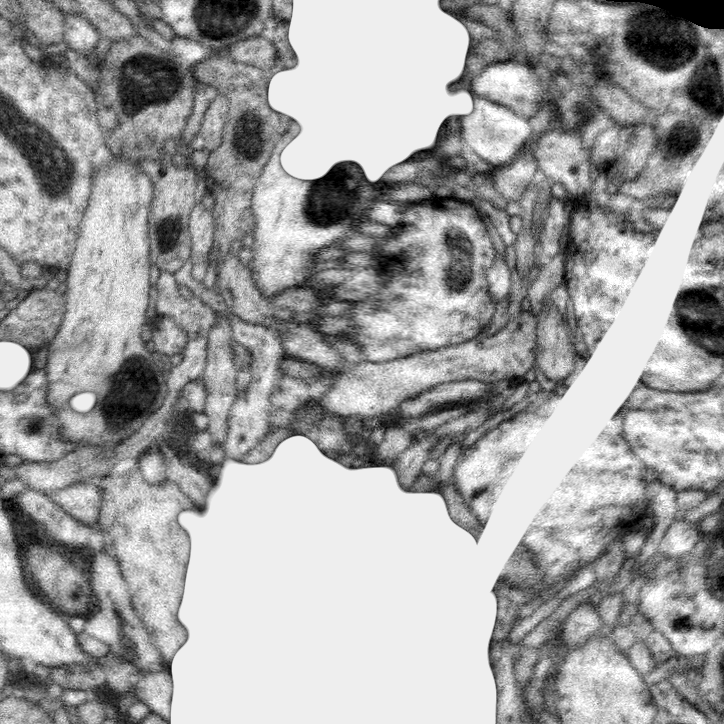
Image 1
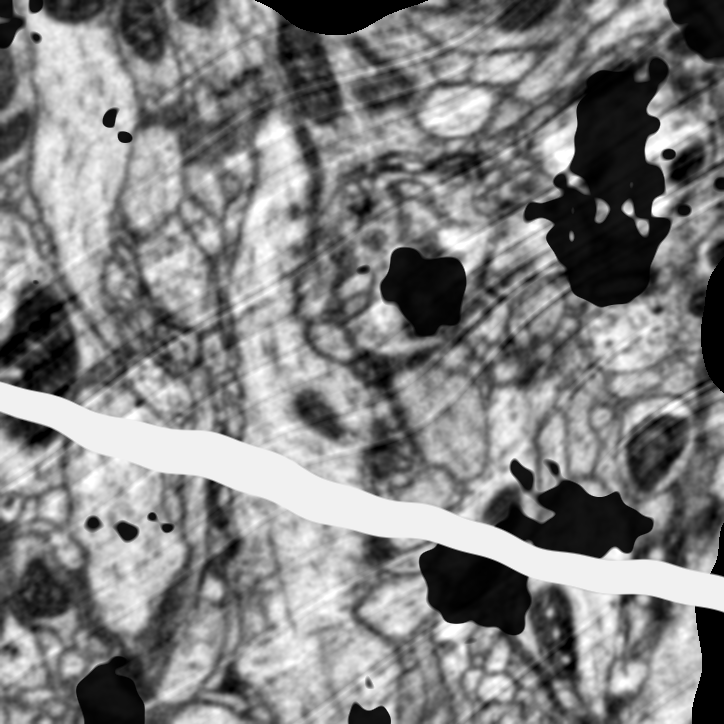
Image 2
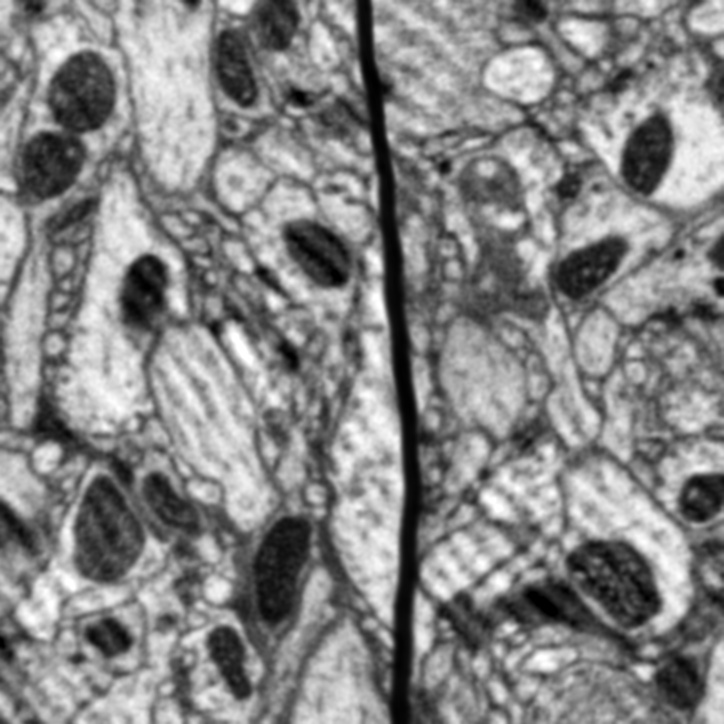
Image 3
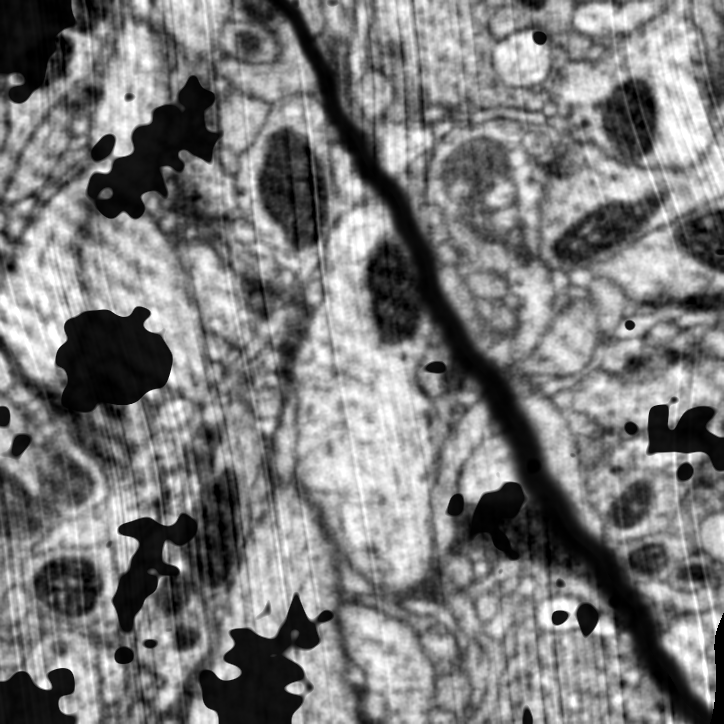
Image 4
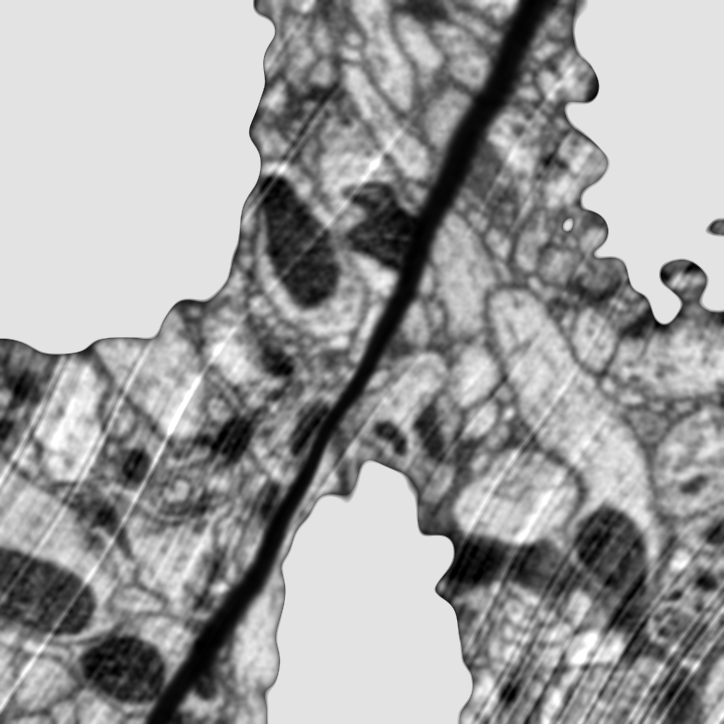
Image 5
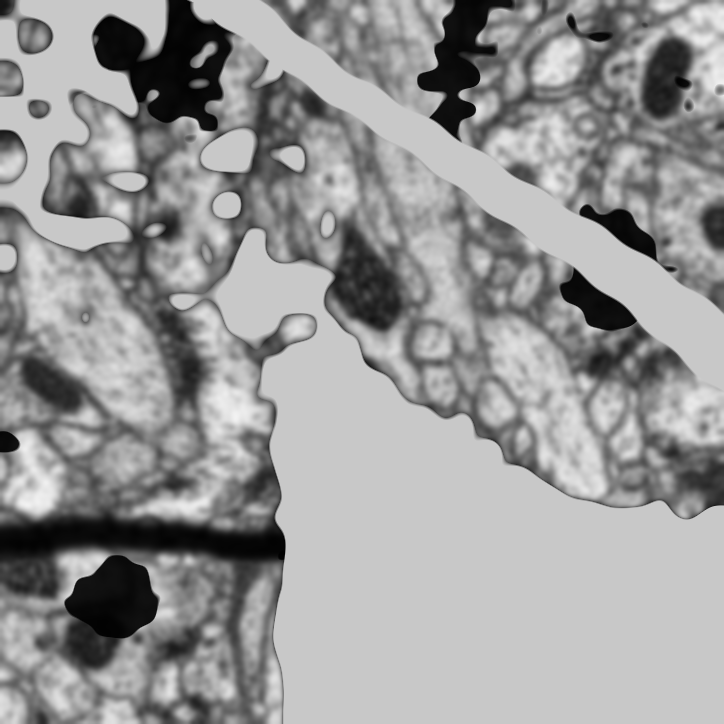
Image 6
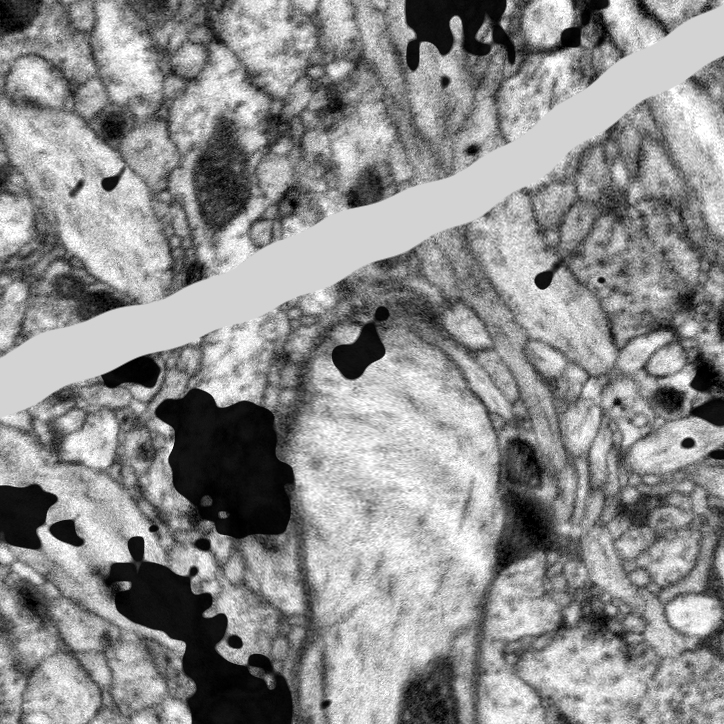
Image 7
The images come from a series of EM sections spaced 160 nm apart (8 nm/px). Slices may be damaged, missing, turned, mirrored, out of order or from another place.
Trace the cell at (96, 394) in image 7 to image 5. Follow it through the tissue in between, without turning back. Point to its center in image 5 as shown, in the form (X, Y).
(119, 418)

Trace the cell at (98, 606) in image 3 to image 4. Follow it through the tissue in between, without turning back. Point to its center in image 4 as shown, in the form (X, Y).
(87, 533)

